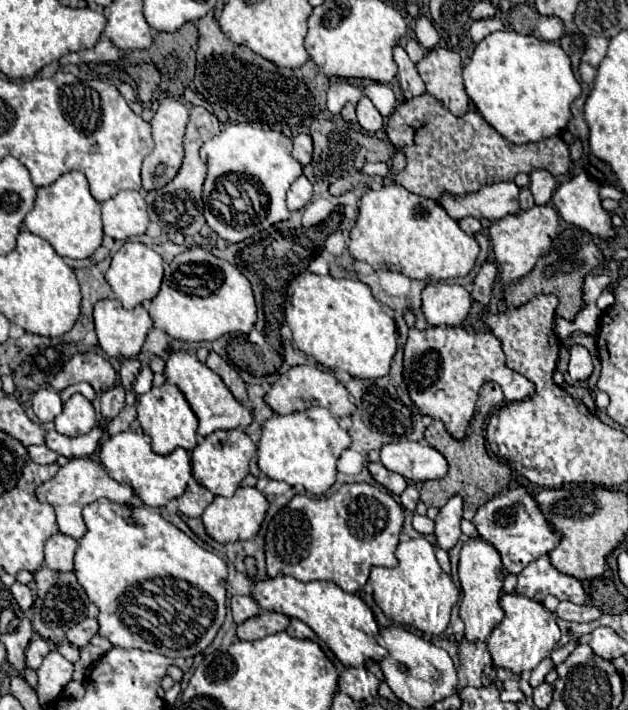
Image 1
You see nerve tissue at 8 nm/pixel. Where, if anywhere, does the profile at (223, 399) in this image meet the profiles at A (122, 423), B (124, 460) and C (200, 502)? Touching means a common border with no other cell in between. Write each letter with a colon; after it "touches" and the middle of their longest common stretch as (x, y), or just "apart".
A: apart
B: apart
C: apart

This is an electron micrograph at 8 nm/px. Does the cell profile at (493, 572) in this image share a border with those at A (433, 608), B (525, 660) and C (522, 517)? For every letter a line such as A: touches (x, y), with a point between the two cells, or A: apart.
A: touches (459, 591)
B: touches (501, 618)
C: touches (495, 549)

